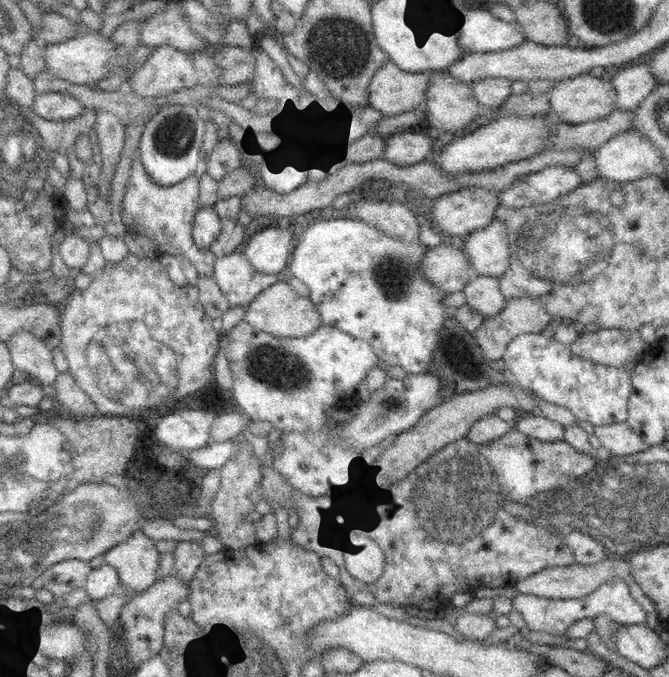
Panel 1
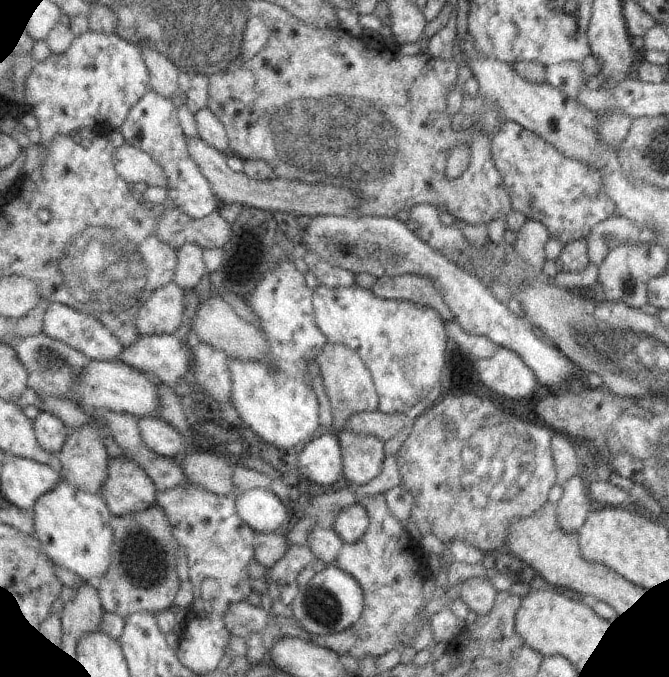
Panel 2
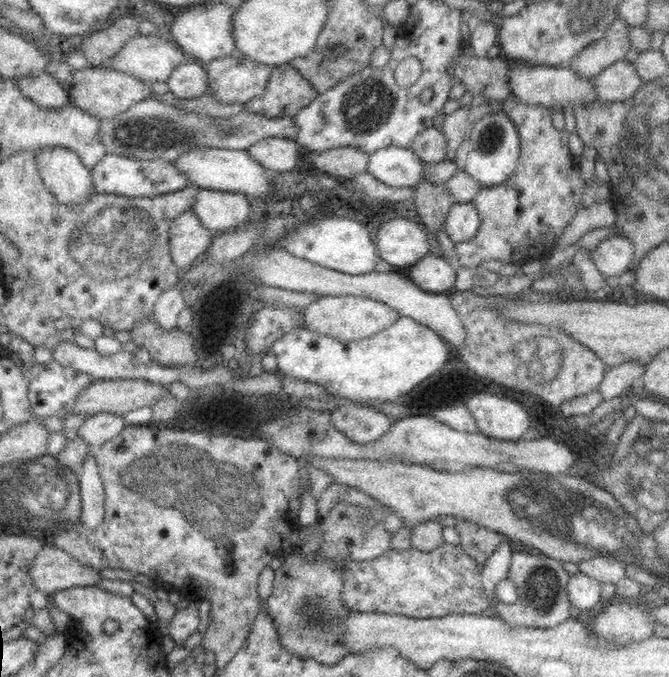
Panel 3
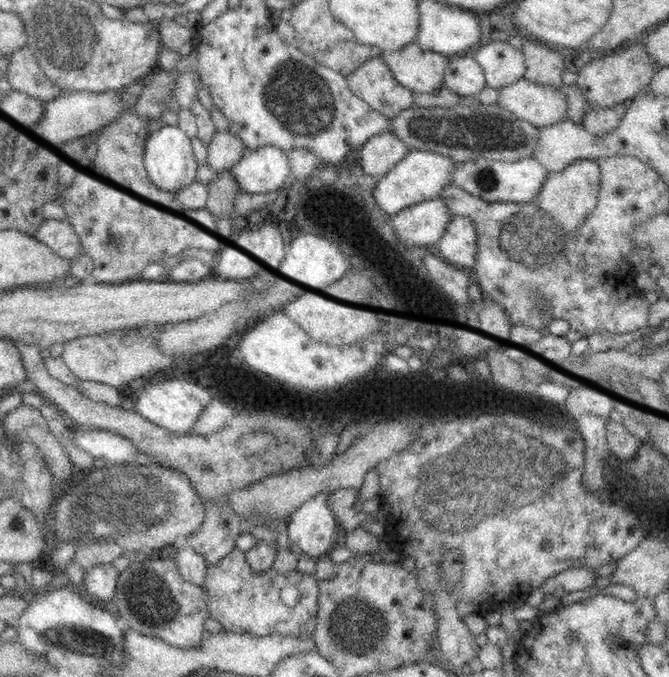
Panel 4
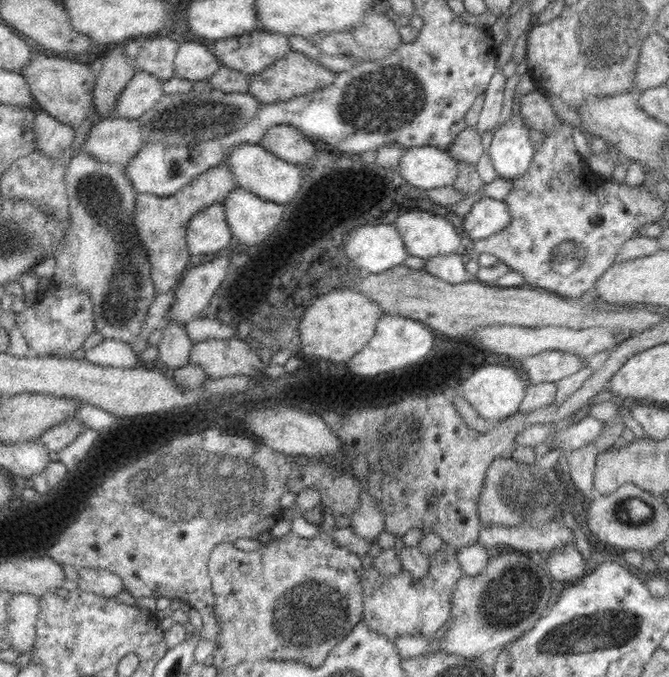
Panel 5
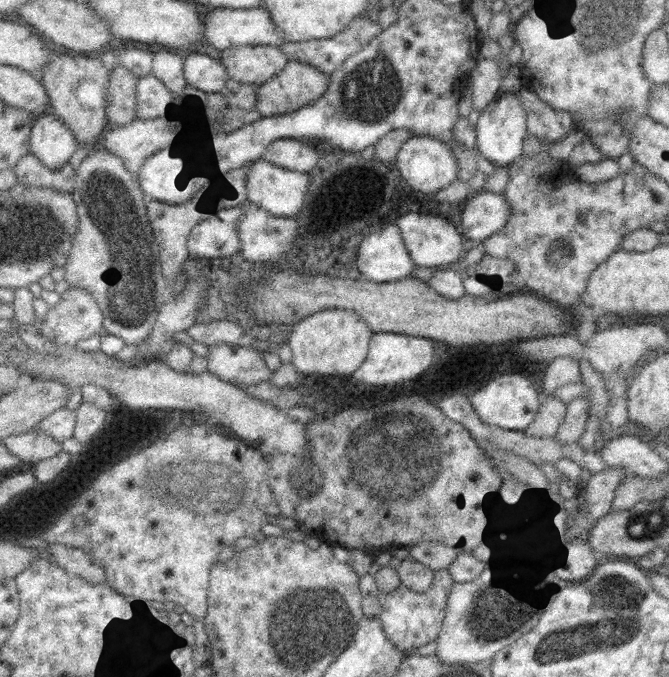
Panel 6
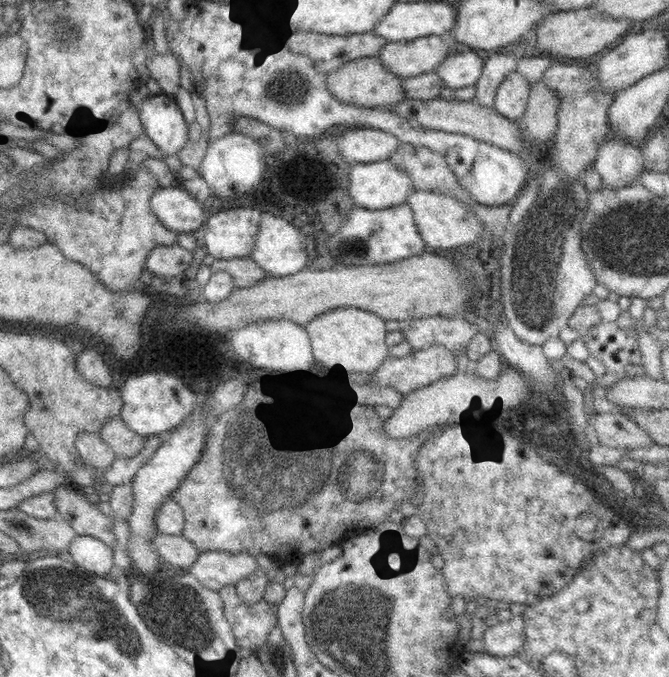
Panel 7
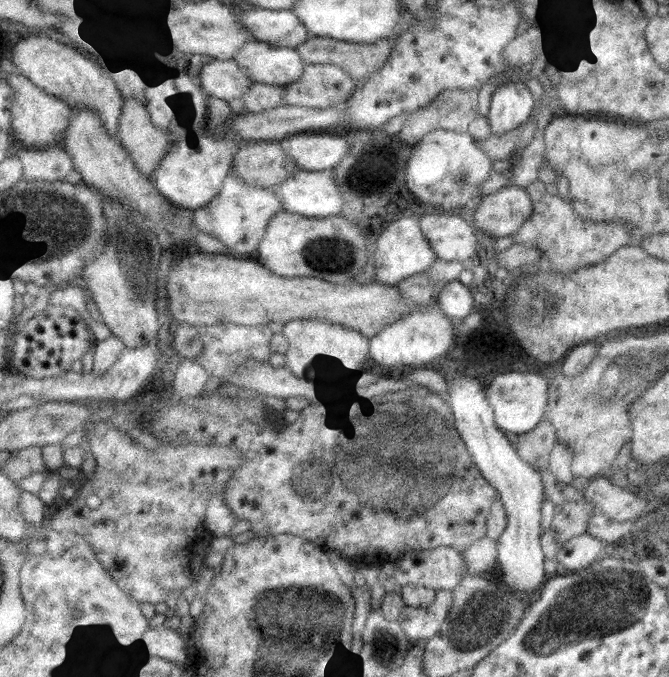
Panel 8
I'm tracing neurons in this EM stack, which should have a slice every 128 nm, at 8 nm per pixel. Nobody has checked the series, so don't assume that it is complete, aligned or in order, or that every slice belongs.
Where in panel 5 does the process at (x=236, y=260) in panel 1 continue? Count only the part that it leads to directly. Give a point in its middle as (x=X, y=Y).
(x=449, y=267)

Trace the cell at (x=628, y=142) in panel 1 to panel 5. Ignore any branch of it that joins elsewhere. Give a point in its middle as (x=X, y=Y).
(x=100, y=251)

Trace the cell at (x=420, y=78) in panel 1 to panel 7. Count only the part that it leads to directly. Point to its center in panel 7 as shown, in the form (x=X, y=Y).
(x=361, y=81)

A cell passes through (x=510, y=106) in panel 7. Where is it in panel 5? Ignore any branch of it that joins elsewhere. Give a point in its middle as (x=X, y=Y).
(x=143, y=93)

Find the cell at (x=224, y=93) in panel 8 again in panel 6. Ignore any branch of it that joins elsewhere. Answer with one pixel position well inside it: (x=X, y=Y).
(x=206, y=73)

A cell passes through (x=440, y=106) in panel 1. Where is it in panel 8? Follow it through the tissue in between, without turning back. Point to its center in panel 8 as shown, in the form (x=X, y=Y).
(x=267, y=65)

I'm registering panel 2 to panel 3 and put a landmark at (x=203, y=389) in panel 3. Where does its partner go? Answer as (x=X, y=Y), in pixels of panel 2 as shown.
(x=270, y=222)

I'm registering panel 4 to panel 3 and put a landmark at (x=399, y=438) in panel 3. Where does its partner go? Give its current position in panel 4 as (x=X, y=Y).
(x=287, y=444)

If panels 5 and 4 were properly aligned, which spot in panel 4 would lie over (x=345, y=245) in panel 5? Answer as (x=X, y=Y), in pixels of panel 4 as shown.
(x=324, y=262)

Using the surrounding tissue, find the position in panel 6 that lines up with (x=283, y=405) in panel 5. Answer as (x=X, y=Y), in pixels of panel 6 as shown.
(x=275, y=411)

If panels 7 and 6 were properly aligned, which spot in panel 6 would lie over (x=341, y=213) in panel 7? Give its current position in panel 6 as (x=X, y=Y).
(x=329, y=221)

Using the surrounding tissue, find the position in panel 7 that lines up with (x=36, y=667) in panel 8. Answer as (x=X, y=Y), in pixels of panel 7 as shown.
(x=644, y=672)

